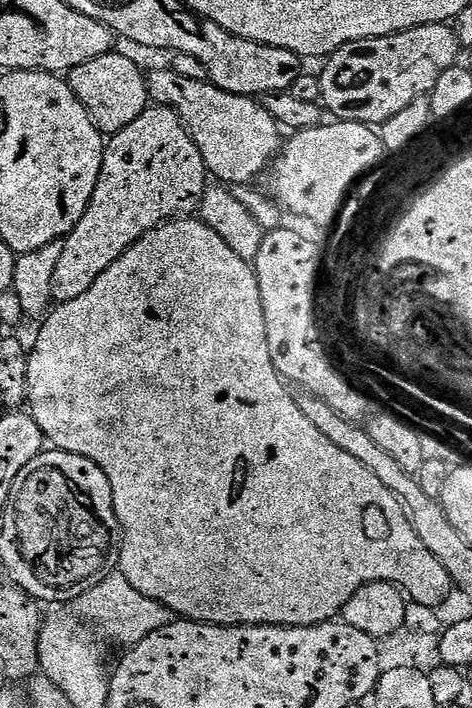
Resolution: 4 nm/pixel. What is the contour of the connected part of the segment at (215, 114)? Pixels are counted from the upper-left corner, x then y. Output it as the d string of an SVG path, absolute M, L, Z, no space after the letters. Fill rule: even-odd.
M175 70L156 72L153 76L151 73L150 96L157 105L173 108L179 114L180 121L187 126L188 133L194 138L209 173L225 186L248 184L264 171L265 175L282 147L282 135L280 136L282 128L259 99L250 96L235 96L214 86L208 80L182 78L182 74L178 74Z

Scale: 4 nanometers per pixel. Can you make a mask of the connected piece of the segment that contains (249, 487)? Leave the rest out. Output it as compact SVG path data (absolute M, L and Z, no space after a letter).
M199 218L168 220L165 224L160 224L154 230L150 230L142 239L129 246L122 254L122 258L118 258L118 262L114 262L114 266L110 266L110 270L102 273L98 282L94 282L94 286L90 286L90 290L86 290L86 294L78 294L78 298L57 303L43 317L42 323L44 325L41 326L36 341L30 344L28 353L27 407L30 409L30 414L38 422L45 441L53 449L78 454L82 458L90 458L90 462L98 465L106 474L106 478L110 478L110 486L114 494L114 514L120 523L121 534L118 571L126 578L126 582L130 582L130 586L134 586L134 590L138 590L138 594L146 594L146 598L154 598L154 602L162 602L162 606L169 608L177 617L185 620L197 620L200 624L314 626L315 624L325 624L327 620L337 619L343 613L346 602L350 602L350 598L354 598L354 594L358 594L358 590L362 586L372 584L376 580L387 580L389 584L397 585L403 589L411 603L430 606L434 609L439 609L440 604L446 603L448 595L454 592L450 574L446 574L446 566L442 566L442 562L438 562L438 558L434 558L434 554L430 554L430 550L426 550L426 546L422 546L422 538L418 538L418 534L414 534L414 526L410 526L406 510L400 505L398 498L394 498L394 494L390 494L390 490L386 490L386 485L371 470L366 470L366 466L362 466L362 462L358 462L358 458L346 454L346 450L338 450L338 446L334 446L334 442L330 442L330 438L324 437L312 425L310 418L306 418L306 414L302 414L297 397L295 395L292 397L288 393L290 391L289 385L276 372L274 362L270 362L270 346L266 342L266 318L262 310L262 298L258 290L255 267L249 261L238 258L238 254L234 254L234 250L230 250L230 246L226 246L226 242L222 242L222 238L218 238L218 234L214 230L210 230L210 226L203 224Z

